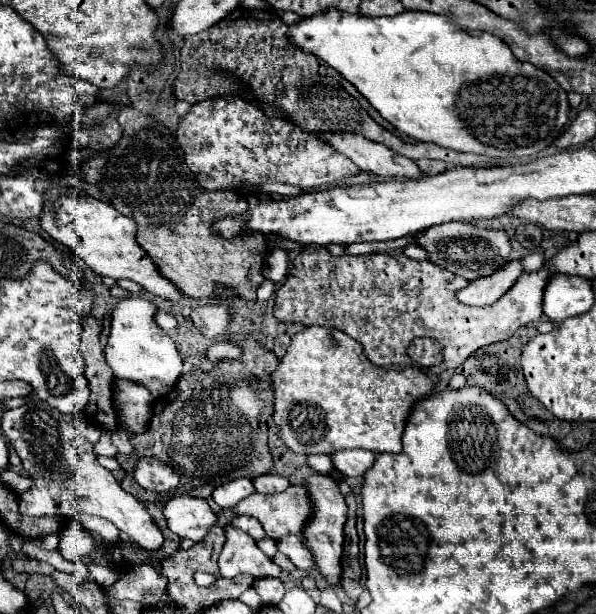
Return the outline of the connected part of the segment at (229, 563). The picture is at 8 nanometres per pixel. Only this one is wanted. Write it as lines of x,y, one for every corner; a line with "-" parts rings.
225,525
225,545
219,555
219,569
223,577
235,577
249,573
253,577
279,577
281,567
273,563
245,531
233,525

